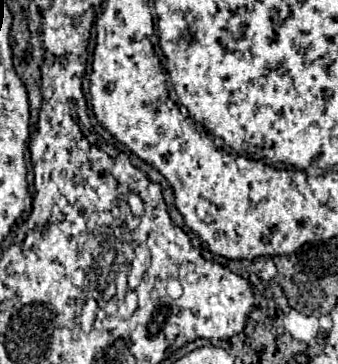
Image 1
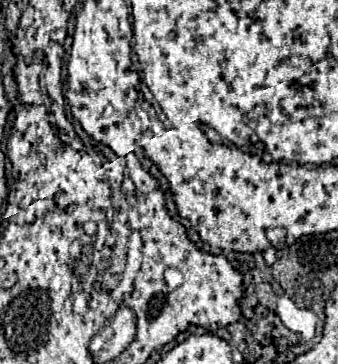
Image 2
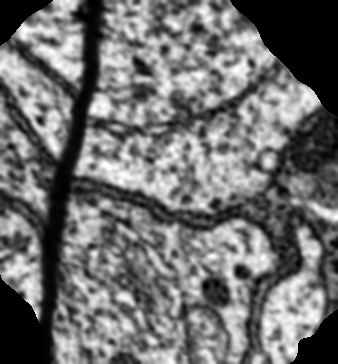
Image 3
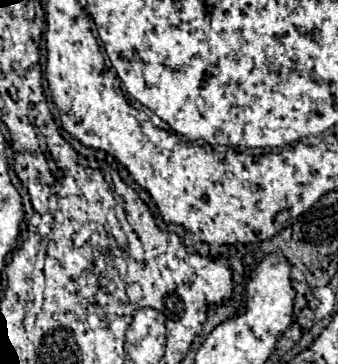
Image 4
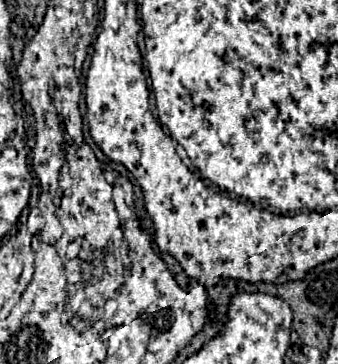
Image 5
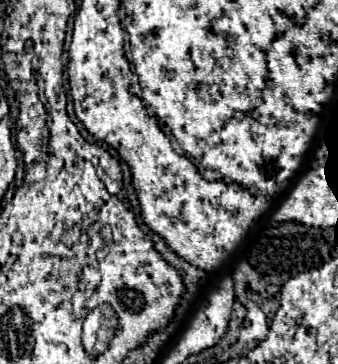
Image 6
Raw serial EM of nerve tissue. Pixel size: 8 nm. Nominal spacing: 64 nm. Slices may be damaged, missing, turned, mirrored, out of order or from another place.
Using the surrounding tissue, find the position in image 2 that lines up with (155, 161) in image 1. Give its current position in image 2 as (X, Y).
(156, 150)

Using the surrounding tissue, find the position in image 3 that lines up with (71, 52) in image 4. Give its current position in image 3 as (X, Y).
(46, 111)

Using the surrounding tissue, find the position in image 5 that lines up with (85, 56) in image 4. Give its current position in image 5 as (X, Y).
(130, 69)

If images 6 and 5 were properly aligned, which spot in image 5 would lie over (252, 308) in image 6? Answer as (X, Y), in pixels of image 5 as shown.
(307, 344)

